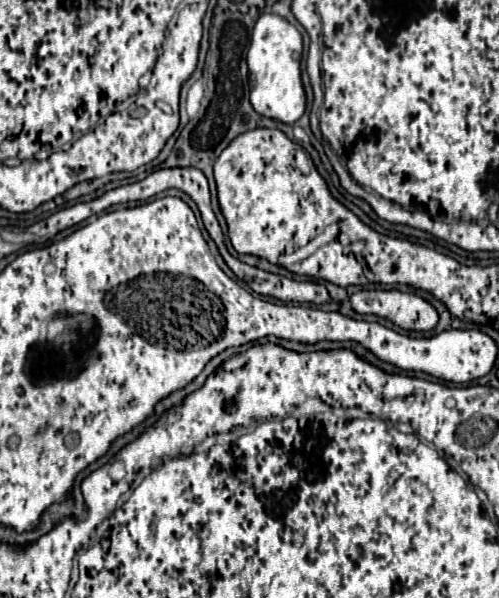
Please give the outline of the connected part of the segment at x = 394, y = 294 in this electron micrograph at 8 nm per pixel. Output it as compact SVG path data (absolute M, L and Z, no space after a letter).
M373 289L353 293L353 309L357 313L371 313L393 321L407 331L431 331L437 325L437 311L431 303L415 293L401 293L397 289Z

